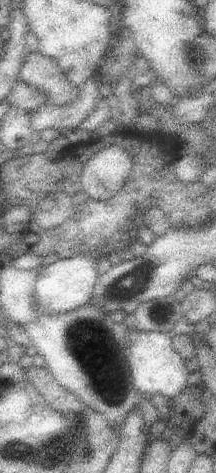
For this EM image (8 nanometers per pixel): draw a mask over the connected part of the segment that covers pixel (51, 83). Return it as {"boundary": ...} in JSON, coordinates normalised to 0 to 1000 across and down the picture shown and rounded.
{"boundary":[[[125,110],[83,163],[130,184],[204,195],[231,222],[310,224],[370,203],[375,186],[343,184],[231,123],[176,110]]]}

